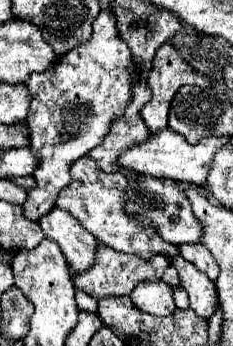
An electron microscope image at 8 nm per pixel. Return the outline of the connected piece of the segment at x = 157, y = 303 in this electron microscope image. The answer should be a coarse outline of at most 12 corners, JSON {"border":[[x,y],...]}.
{"border":[[141,282],[131,292],[139,310],[167,316],[175,310],[171,286]]}

